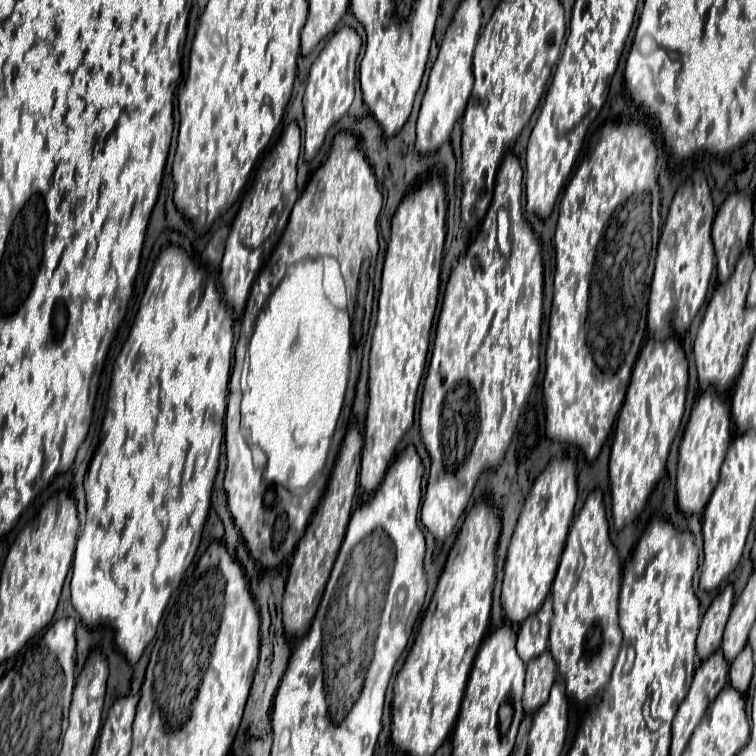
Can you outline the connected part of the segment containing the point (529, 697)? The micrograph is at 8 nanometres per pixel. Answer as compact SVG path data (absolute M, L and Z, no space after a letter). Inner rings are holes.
M549 650L527 662L525 694L523 694L525 712L535 712L539 706L547 702L553 680L555 680L555 660Z

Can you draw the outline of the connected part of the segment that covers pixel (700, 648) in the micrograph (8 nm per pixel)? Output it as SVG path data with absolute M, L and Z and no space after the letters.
M727 584L711 602L711 606L707 608L701 620L701 628L697 636L697 654L701 660L709 658L721 646L721 638L731 606L733 606L733 586Z

